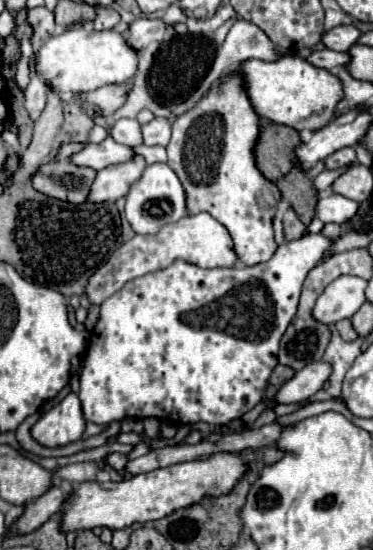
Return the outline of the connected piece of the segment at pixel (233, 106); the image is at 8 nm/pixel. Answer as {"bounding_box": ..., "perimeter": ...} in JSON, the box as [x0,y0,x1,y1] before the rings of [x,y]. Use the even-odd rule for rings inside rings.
{"bounding_box":[167,75,281,265],"perimeter":[[[229,75],[223,77],[191,111],[177,117],[173,123],[173,137],[167,145],[167,165],[177,173],[185,187],[189,213],[207,211],[223,223],[233,237],[235,251],[243,265],[265,263],[277,251],[271,219],[281,195],[255,165],[253,145],[259,129],[259,117],[243,93],[241,79]]]}

